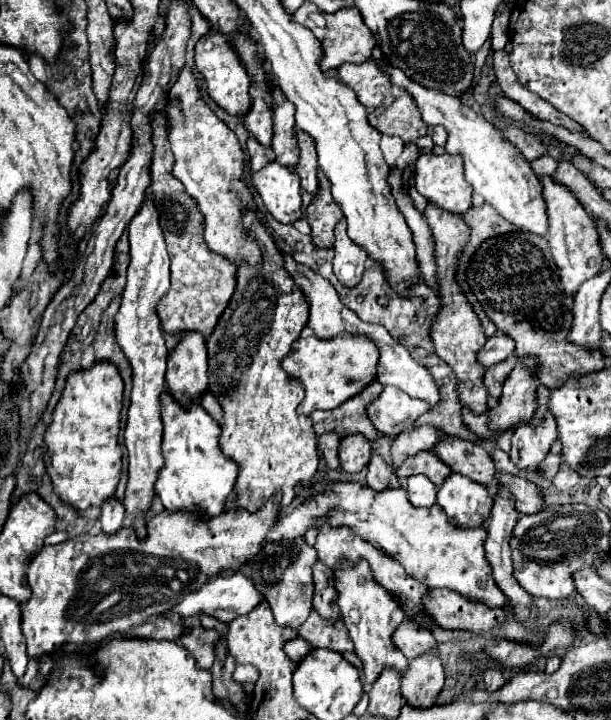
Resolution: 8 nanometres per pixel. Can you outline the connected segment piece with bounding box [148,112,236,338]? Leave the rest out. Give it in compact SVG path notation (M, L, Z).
M152 114L152 184L148 194L154 198L160 212L160 224L168 244L168 254L172 258L172 286L170 292L158 304L158 318L166 334L200 332L204 338L216 328L216 320L224 314L232 292L236 290L236 264L218 252L212 252L204 242L204 214L196 202L184 192L184 184L174 178L174 156L168 140L168 120L164 114Z

